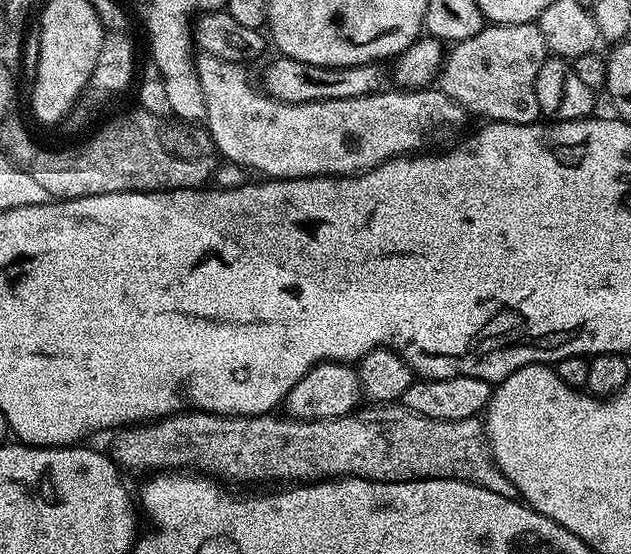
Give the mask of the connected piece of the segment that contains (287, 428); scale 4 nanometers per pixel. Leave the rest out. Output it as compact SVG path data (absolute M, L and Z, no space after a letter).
M372 405L367 408L369 411L363 411L363 409L357 410L355 413L350 415L344 415L341 419L310 419L307 421L301 421L299 419L294 419L291 417L283 417L284 419L275 419L277 416L272 413L267 413L264 415L210 415L207 411L197 411L195 409L189 410L187 413L177 413L175 415L169 415L163 419L157 419L155 421L148 421L145 422L143 425L132 425L129 426L127 429L120 429L115 432L111 436L112 439L112 451L110 450L110 455L113 460L125 472L128 471L148 471L147 473L176 473L179 472L181 469L200 469L196 467L205 467L207 474L212 477L219 477L221 480L224 479L292 479L288 481L327 481L330 479L343 479L345 477L351 477L354 479L373 479L374 481L378 481L379 483L405 483L406 481L414 481L415 479L457 479L458 481L462 481L463 483L473 483L474 485L478 485L482 489L490 489L490 493L498 493L498 497L510 497L511 499L517 498L516 487L512 482L504 476L503 473L498 469L498 465L492 459L492 453L488 449L488 437L484 429L484 424L481 422L479 418L474 419L459 419L458 421L450 421L449 419L431 419L430 417L422 417L418 413L414 413L413 411L408 410L407 407L403 405Z

